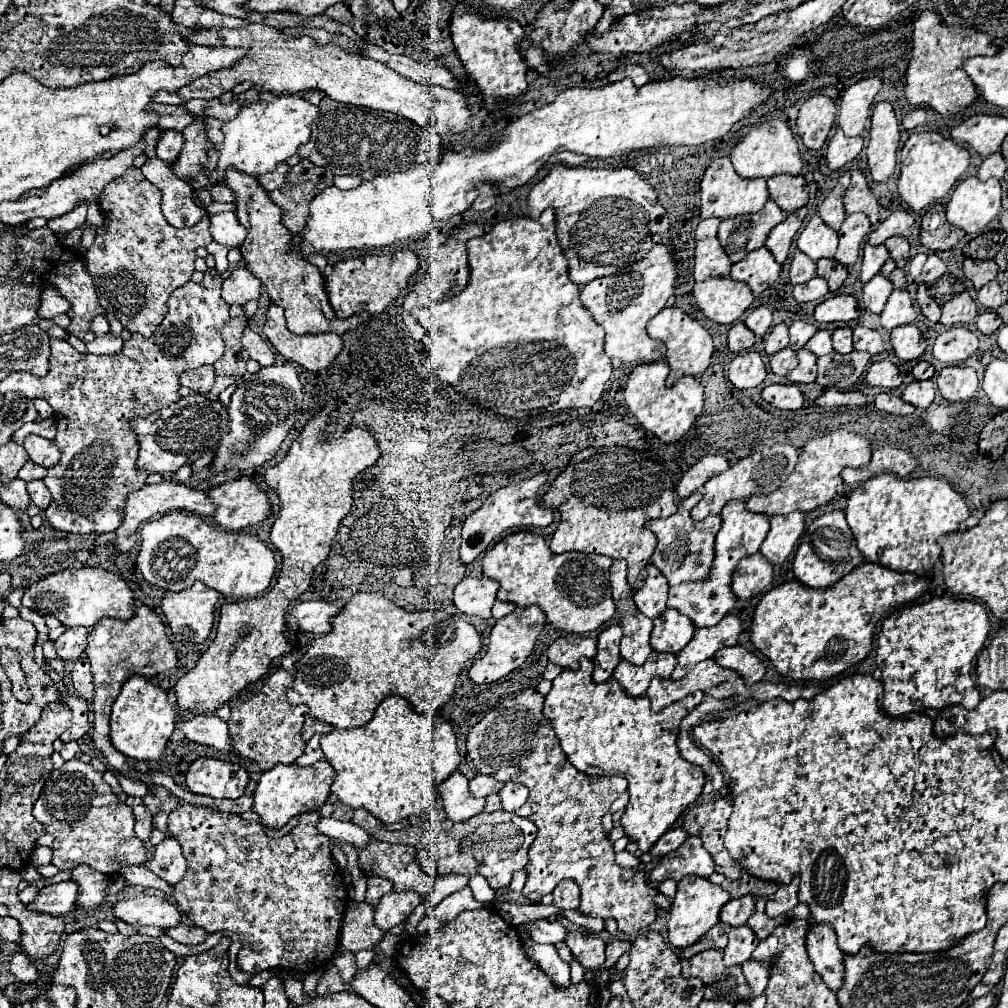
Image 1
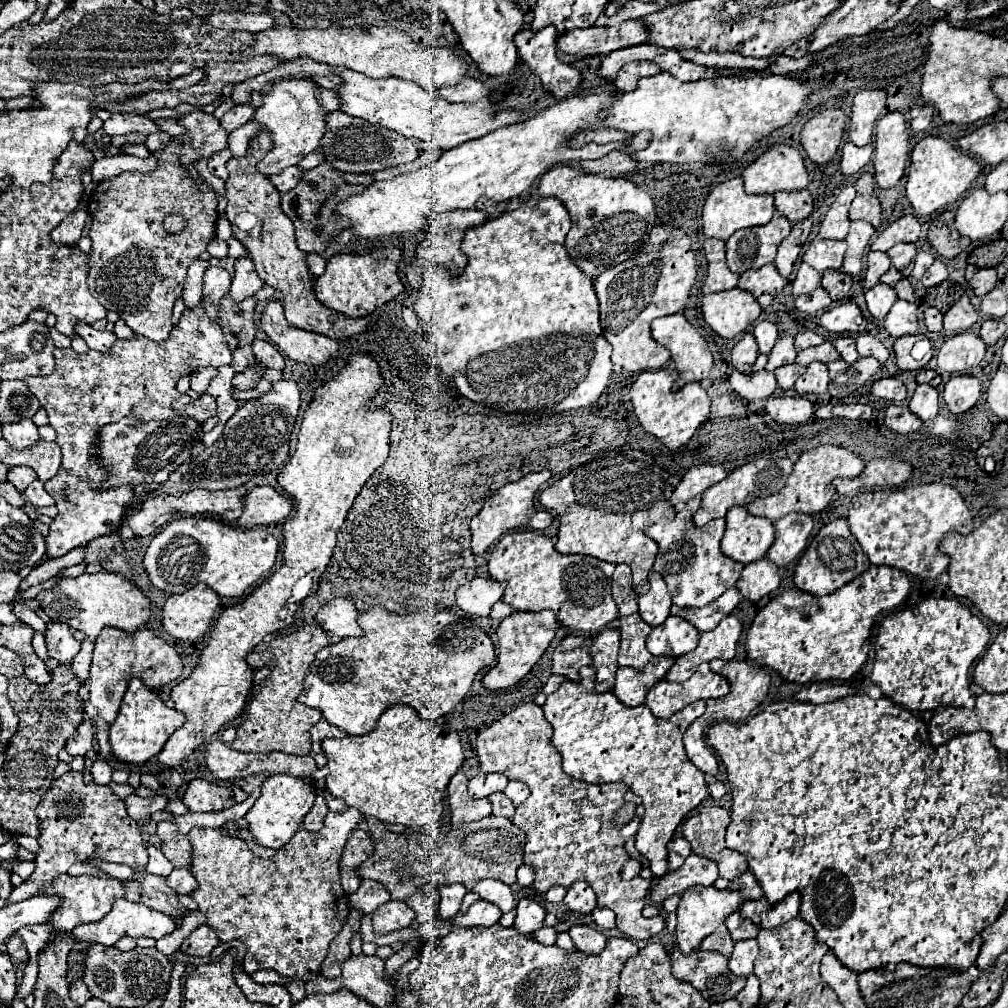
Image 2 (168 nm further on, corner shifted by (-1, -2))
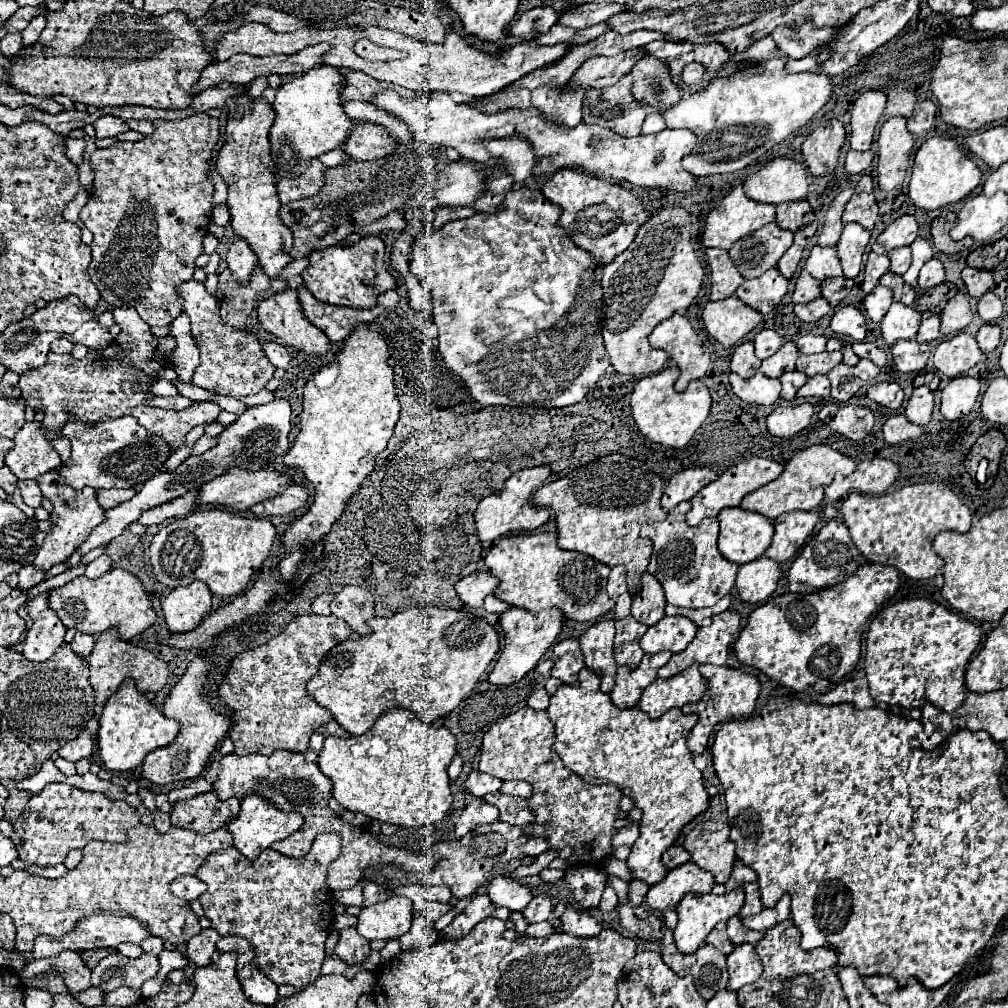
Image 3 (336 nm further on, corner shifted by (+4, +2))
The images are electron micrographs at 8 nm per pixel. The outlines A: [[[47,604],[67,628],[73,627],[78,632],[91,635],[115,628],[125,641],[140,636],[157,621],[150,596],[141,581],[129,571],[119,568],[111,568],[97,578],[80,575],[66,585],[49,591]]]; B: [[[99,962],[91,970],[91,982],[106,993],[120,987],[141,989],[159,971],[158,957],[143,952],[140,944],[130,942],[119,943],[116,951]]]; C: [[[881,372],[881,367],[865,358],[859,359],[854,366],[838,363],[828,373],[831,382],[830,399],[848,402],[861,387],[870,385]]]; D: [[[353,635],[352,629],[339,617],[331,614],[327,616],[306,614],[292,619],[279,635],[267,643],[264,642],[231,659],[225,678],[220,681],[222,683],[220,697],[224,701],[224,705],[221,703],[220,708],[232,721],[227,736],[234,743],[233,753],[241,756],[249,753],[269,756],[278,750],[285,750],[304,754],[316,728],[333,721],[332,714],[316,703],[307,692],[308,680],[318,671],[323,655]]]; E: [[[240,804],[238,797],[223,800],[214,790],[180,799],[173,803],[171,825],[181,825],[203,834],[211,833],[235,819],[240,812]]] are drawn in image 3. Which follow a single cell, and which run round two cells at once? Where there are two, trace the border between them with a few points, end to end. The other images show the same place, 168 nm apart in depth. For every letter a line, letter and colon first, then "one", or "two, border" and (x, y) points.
A: one
B: two, border (116, 950), (130, 957), (140, 956), (142, 951)
C: one
D: one
E: one

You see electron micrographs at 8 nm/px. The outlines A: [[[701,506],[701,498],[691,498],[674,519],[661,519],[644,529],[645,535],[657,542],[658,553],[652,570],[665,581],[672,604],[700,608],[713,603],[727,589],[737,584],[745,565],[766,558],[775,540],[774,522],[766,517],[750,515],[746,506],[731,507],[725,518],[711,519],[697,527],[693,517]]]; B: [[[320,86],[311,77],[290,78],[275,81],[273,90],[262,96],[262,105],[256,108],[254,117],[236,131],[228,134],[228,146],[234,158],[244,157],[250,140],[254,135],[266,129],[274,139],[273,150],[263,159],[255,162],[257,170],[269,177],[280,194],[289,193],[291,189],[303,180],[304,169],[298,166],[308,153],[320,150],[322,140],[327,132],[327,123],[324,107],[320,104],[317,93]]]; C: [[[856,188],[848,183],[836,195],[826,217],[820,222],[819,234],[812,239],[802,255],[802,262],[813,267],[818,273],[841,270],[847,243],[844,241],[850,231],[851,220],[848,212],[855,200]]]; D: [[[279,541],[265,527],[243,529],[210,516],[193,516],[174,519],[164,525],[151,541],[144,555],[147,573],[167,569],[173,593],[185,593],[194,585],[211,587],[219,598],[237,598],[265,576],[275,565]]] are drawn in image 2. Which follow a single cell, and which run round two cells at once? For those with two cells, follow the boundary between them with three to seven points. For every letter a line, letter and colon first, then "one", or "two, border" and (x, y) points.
A: two, border (725, 518), (725, 528), (719, 543), (720, 550), (744, 565)
B: two, border (297, 166), (288, 166), (268, 176)
C: two, border (818, 236), (826, 239), (843, 240)
D: one

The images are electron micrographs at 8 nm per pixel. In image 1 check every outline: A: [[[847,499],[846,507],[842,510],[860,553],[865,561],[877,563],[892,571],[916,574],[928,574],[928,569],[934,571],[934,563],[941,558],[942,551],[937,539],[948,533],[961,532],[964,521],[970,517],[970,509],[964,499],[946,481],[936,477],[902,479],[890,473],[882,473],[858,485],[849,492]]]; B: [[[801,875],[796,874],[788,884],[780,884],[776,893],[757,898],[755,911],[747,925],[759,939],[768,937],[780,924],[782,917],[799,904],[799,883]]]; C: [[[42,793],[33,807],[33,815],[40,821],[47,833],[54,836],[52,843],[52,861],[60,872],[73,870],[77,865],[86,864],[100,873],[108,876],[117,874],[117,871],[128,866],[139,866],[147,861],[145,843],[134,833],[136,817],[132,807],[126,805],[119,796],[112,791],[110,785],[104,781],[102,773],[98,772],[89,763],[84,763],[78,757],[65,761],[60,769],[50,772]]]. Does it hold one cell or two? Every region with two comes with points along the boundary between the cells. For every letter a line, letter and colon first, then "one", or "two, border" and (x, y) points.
A: one
B: two, border (767, 897), (764, 911), (771, 917), (779, 918)
C: one

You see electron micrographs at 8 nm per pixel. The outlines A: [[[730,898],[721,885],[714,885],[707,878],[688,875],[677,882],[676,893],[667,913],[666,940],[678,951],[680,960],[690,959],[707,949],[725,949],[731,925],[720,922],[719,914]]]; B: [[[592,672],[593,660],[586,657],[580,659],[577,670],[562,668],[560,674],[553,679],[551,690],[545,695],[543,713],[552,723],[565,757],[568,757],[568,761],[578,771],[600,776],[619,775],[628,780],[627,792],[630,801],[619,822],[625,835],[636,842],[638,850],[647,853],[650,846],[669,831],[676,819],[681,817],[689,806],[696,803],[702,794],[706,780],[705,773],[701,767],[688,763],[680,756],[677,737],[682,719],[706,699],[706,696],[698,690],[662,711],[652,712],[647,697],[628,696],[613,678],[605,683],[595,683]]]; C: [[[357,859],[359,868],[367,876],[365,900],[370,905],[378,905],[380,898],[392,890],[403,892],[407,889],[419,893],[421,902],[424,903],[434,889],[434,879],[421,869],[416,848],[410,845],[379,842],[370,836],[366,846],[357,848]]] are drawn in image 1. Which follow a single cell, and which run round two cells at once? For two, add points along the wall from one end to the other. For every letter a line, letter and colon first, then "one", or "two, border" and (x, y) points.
A: two, border (721, 922), (718, 922), (694, 943), (678, 951)
B: one
C: two, border (367, 876), (377, 875), (387, 878), (392, 883), (393, 889)

